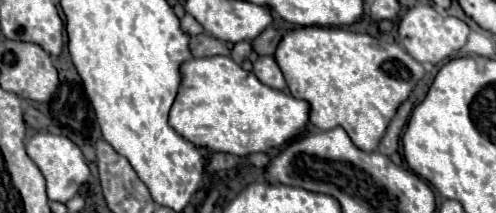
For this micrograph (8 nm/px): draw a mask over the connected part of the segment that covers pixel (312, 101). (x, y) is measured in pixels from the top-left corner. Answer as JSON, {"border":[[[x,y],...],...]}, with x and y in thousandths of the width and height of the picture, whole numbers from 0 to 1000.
{"border":[[[613,122],[593,131],[569,169],[552,244],[573,366],[585,376],[585,441],[593,460],[617,469],[625,488],[621,563],[645,610],[669,610],[677,592],[694,601],[706,657],[738,714],[762,695],[786,563],[794,554],[802,498],[843,413],[843,385],[855,366],[855,310],[839,291],[806,207],[770,197],[742,160],[718,160],[694,131],[653,131],[653,122]]]}

